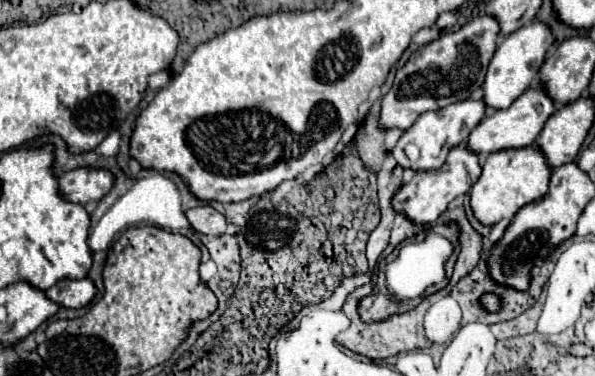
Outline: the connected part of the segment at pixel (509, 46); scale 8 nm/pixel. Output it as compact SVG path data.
M541 22L527 24L527 26L519 28L517 32L505 36L501 46L495 50L495 54L489 62L487 76L481 86L485 106L493 108L493 110L509 108L513 104L513 100L517 100L529 88L529 84L539 76L539 66L543 64L543 58L545 58L547 50L551 48L551 44L553 44L553 34Z

